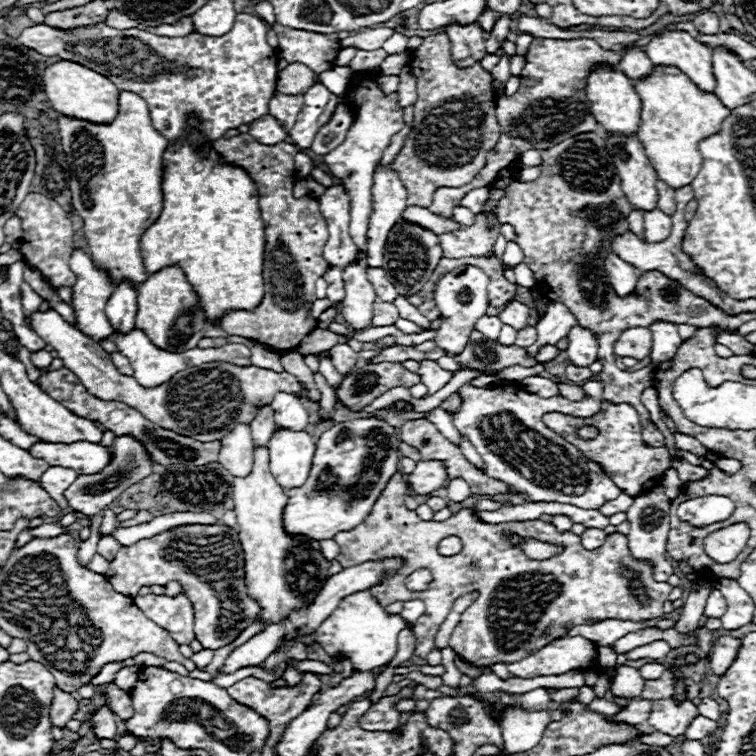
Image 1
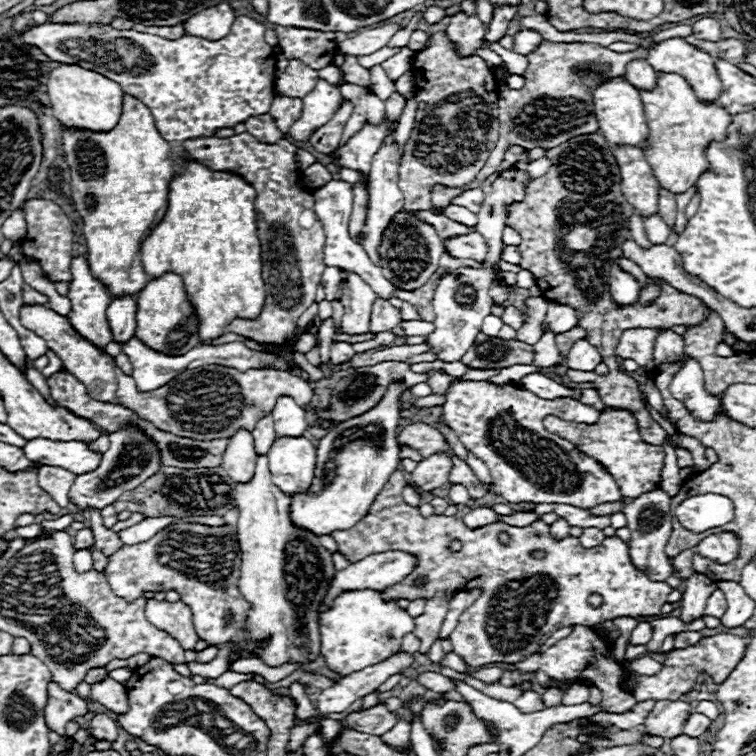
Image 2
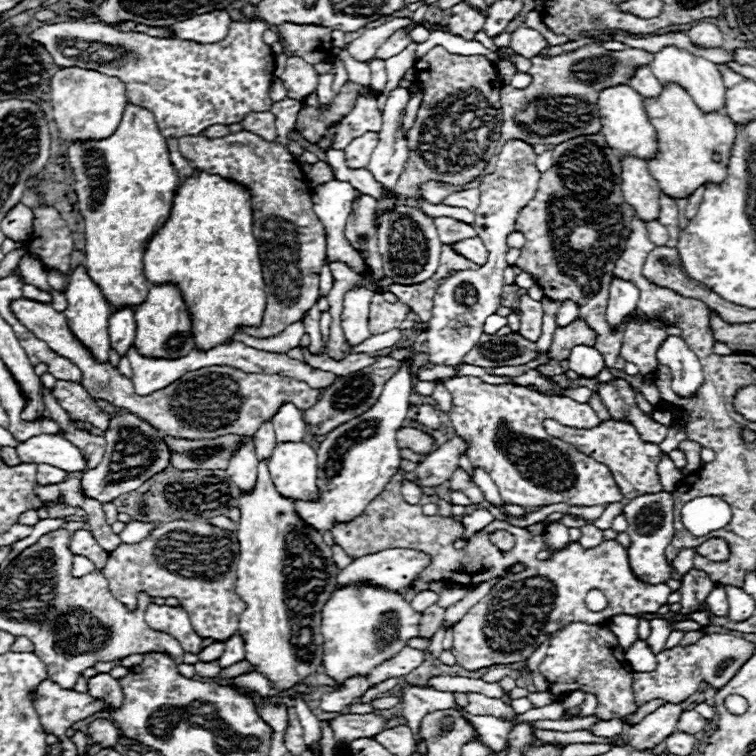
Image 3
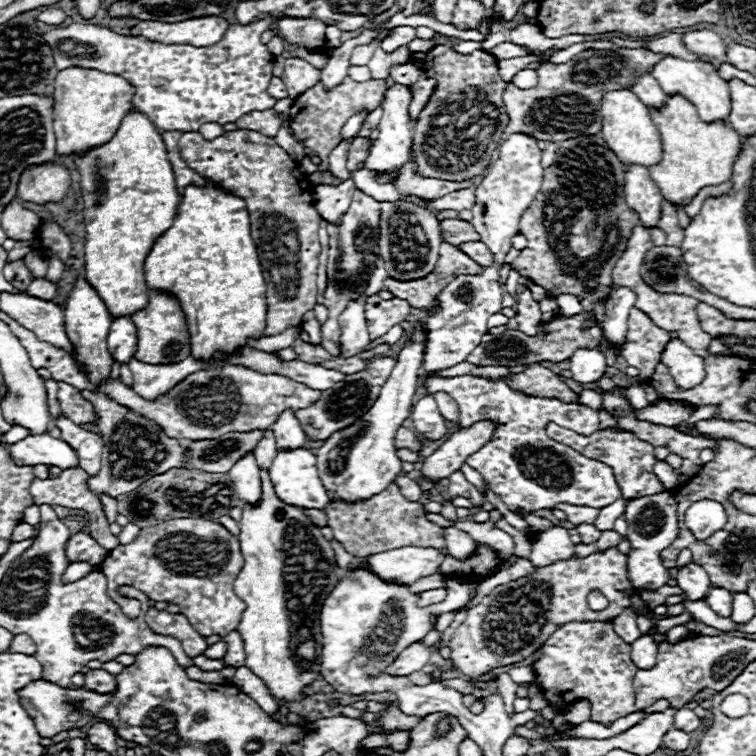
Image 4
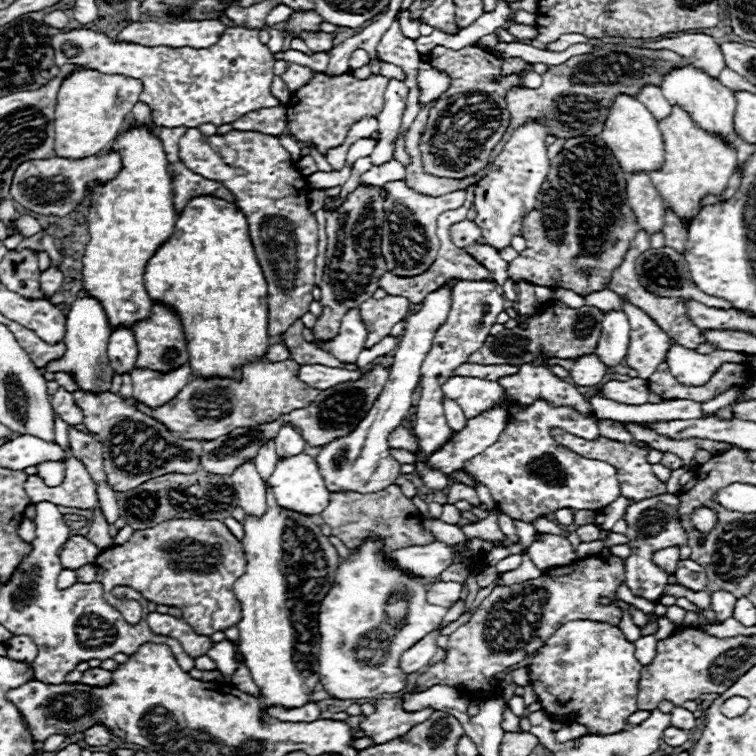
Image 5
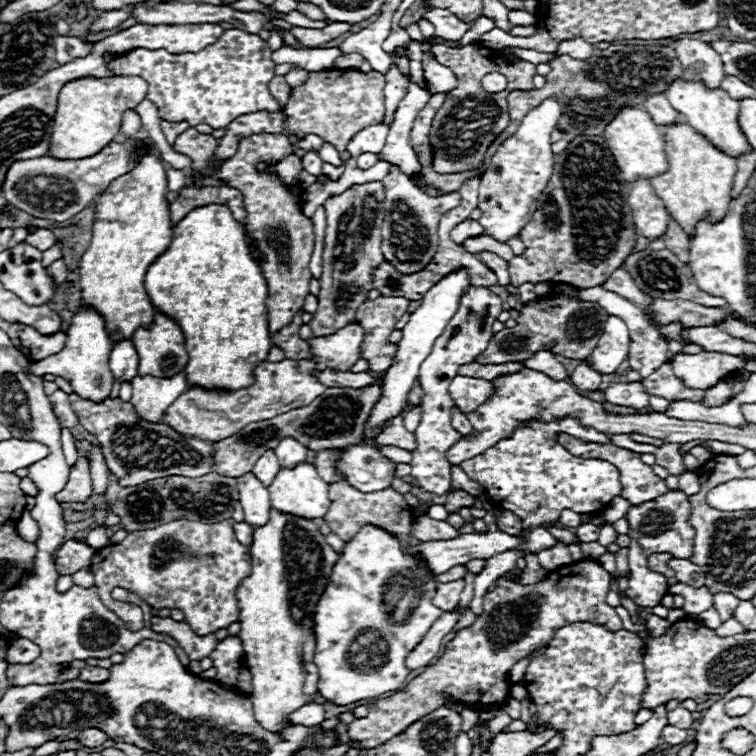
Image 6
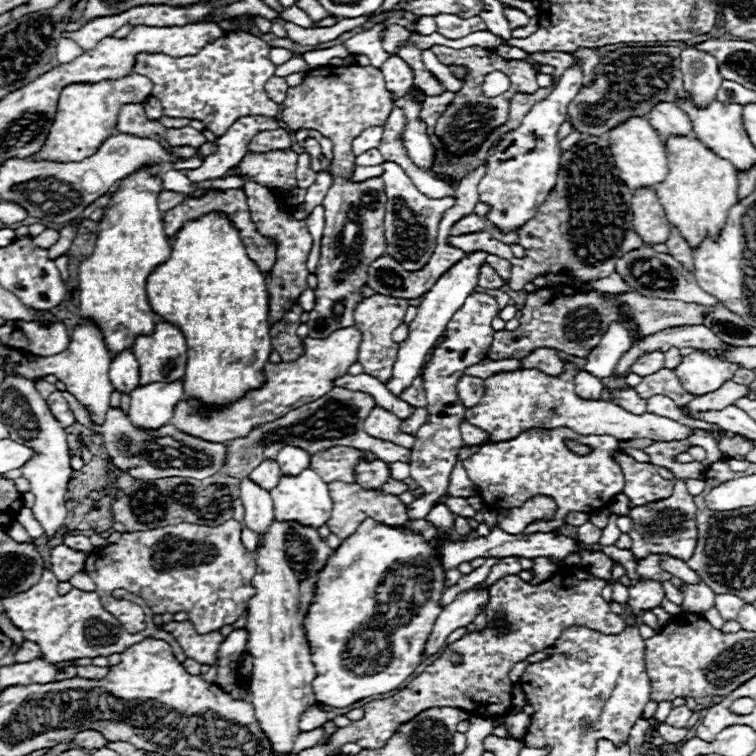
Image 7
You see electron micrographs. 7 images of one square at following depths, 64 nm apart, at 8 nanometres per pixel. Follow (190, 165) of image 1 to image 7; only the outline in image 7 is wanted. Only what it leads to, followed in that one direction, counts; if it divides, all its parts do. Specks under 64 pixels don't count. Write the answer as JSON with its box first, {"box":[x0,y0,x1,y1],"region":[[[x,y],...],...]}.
{"box":[146,214,272,406],"region":[[[208,214],[200,220],[194,220],[194,222],[186,222],[180,232],[174,236],[172,240],[172,254],[170,258],[160,264],[154,274],[148,278],[146,282],[146,292],[148,292],[148,302],[152,306],[152,310],[166,322],[170,324],[176,324],[176,328],[184,334],[186,338],[186,346],[188,346],[188,358],[186,358],[186,374],[184,374],[184,394],[186,398],[192,402],[192,406],[228,406],[232,402],[236,402],[238,398],[242,398],[248,390],[256,390],[260,388],[264,382],[266,382],[266,376],[264,376],[264,364],[268,362],[270,358],[270,352],[272,352],[272,340],[270,340],[270,322],[268,322],[268,310],[270,310],[270,304],[268,304],[268,286],[266,286],[266,278],[264,274],[258,270],[258,266],[248,258],[246,250],[244,250],[244,244],[236,232],[236,228],[230,226],[230,222],[226,220],[226,216],[218,216],[218,214]]]}

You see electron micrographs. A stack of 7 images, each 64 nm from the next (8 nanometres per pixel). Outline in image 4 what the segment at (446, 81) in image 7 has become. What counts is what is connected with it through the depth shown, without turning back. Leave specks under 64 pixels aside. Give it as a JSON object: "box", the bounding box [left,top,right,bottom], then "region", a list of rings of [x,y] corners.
{"box":[410,72,436,120],"region":[[[422,72],[420,78],[418,78],[418,82],[414,84],[414,98],[412,98],[412,102],[410,102],[410,118],[412,118],[412,120],[416,120],[418,114],[424,110],[424,106],[428,104],[434,88],[436,88],[436,80],[434,80],[434,78],[428,78],[428,76]]]}

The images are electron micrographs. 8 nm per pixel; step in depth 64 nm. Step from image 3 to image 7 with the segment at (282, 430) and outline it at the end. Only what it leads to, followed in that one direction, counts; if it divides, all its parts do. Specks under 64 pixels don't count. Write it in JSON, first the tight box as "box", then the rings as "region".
{"box":[276,446,310,474],"region":[[[284,446],[276,458],[282,474],[300,474],[300,470],[306,470],[310,466],[310,454],[302,448]]]}

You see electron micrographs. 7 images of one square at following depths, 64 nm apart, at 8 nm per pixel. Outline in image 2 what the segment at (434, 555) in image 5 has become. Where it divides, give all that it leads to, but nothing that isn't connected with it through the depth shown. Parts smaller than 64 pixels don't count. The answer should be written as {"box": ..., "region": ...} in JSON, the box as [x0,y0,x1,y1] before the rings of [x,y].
{"box":[322,550,418,610],"region":[[[390,550],[390,552],[372,554],[368,558],[362,558],[360,562],[350,564],[348,568],[334,574],[334,580],[330,584],[328,596],[324,598],[322,610],[326,610],[332,604],[332,600],[344,590],[392,588],[416,568],[416,562],[418,558],[414,554],[408,554],[402,550]]]}

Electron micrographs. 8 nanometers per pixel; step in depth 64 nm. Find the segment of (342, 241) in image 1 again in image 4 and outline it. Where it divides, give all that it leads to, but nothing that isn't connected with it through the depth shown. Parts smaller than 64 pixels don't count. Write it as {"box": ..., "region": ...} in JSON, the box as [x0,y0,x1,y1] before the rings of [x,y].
{"box":[312,180,356,224],"region":[[[344,180],[340,186],[316,186],[312,190],[312,200],[314,200],[314,208],[318,210],[318,214],[328,220],[338,224],[340,216],[348,210],[352,194],[354,194],[356,186],[354,180]]]}

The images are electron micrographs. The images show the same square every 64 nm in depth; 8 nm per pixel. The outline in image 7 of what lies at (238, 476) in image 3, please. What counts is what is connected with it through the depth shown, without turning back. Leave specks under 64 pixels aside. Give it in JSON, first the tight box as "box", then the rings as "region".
{"box":[240,478,274,536],"region":[[[244,478],[240,484],[240,498],[246,510],[244,526],[252,528],[256,534],[262,536],[274,520],[274,502],[270,498],[270,492]]]}

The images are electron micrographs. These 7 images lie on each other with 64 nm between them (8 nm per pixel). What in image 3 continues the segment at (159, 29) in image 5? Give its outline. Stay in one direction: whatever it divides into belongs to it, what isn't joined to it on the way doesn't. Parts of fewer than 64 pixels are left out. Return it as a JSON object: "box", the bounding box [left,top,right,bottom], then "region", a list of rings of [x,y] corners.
{"box":[168,10,232,44],"region":[[[214,10],[184,22],[176,22],[176,26],[168,26],[168,30],[172,30],[174,38],[180,38],[180,40],[212,44],[226,38],[230,22],[232,20],[226,10]]]}

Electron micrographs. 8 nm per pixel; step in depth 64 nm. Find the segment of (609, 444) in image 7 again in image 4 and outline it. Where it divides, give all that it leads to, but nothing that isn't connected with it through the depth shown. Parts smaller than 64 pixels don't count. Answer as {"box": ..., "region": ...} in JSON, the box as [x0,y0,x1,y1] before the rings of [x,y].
{"box":[424,376,620,514],"region":[[[476,376],[430,377],[424,388],[428,393],[443,391],[452,394],[460,406],[460,428],[468,428],[478,420],[498,422],[494,438],[480,452],[472,454],[466,464],[482,474],[488,488],[500,496],[508,510],[532,514],[536,510],[552,510],[556,504],[604,508],[620,498],[620,488],[610,466],[586,458],[546,434],[548,422],[556,422],[578,434],[592,434],[598,430],[596,410],[552,398],[530,398],[512,392],[504,382],[490,382]]]}

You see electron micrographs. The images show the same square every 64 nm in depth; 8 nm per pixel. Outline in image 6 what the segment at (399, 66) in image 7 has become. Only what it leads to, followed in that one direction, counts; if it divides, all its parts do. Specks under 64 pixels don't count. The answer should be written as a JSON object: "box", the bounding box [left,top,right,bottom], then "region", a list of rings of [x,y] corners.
{"box":[384,64,408,124],"region":[[[396,64],[390,66],[390,70],[384,74],[386,76],[386,116],[384,116],[384,124],[392,122],[392,114],[396,110],[396,106],[400,104],[400,100],[406,96],[408,92],[408,76],[404,76],[400,72],[400,68]]]}

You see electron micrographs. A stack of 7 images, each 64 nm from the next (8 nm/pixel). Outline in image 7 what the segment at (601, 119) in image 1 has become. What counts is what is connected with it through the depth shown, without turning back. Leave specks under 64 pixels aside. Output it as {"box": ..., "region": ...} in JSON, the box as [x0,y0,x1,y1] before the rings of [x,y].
{"box":[608,118,668,190],"region":[[[630,118],[626,124],[620,124],[608,132],[608,142],[614,158],[614,166],[620,172],[620,178],[630,190],[652,188],[656,182],[662,182],[668,174],[666,148],[660,142],[658,132],[648,124],[646,118]]]}

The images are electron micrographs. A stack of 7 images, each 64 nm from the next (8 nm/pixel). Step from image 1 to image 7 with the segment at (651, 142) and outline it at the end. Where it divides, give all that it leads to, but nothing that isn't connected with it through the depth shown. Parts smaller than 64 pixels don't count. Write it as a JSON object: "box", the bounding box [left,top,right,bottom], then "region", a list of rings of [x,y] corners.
{"box":[654,136,740,250],"region":[[[692,136],[668,140],[668,166],[670,172],[664,182],[654,186],[658,202],[668,214],[668,222],[680,230],[680,236],[692,246],[692,250],[706,238],[718,238],[730,208],[740,202],[738,198],[738,172],[732,162],[718,158],[700,140]]]}

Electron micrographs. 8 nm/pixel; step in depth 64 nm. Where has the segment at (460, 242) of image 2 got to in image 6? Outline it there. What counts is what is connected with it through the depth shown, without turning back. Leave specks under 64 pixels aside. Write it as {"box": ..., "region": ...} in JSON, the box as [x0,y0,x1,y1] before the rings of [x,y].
{"box":[478,252,510,286],"region":[[[480,252],[478,256],[480,256],[480,260],[498,276],[500,286],[510,284],[510,274],[508,274],[508,262],[506,262],[506,260],[502,260],[500,256],[496,256],[494,252]]]}

